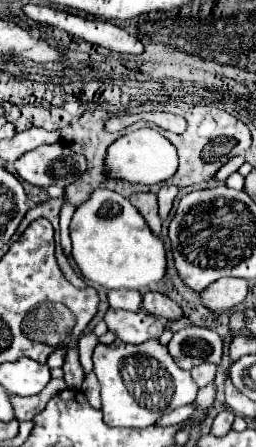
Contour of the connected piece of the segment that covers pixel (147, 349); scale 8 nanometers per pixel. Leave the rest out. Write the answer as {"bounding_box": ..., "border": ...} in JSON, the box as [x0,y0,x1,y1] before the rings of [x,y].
{"bounding_box":[93,339,197,427],"border":[[[115,339],[109,345],[97,345],[93,351],[93,371],[101,386],[103,419],[111,427],[149,427],[167,411],[195,401],[197,383],[189,371],[175,365],[165,345],[149,339],[141,345],[127,345]]]}

